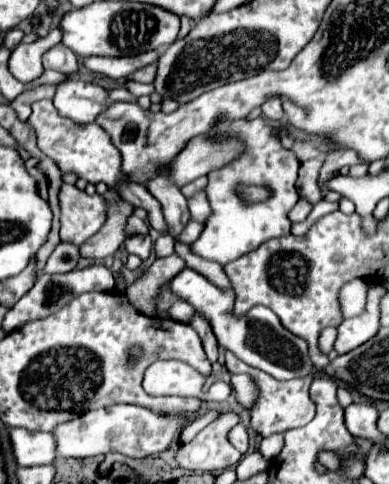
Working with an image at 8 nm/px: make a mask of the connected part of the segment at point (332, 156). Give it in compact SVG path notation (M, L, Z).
M334 149L334 151L330 151L326 155L326 159L324 159L324 165L322 165L318 181L328 181L344 165L348 165L348 167L358 165L358 155L354 155L354 151L350 151L350 149Z

